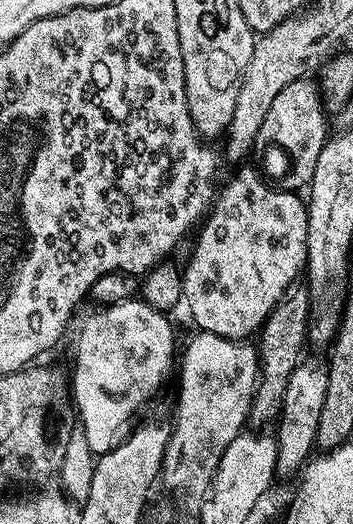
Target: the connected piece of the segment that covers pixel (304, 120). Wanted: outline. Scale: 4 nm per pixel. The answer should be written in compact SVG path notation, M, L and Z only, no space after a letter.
M300 79L292 82L275 97L271 108L267 109L256 142L261 147L275 146L284 150L289 160L290 180L302 181L302 183L314 179L315 164L329 136L325 119L326 108L320 90L314 82L312 84L309 81L311 80Z

